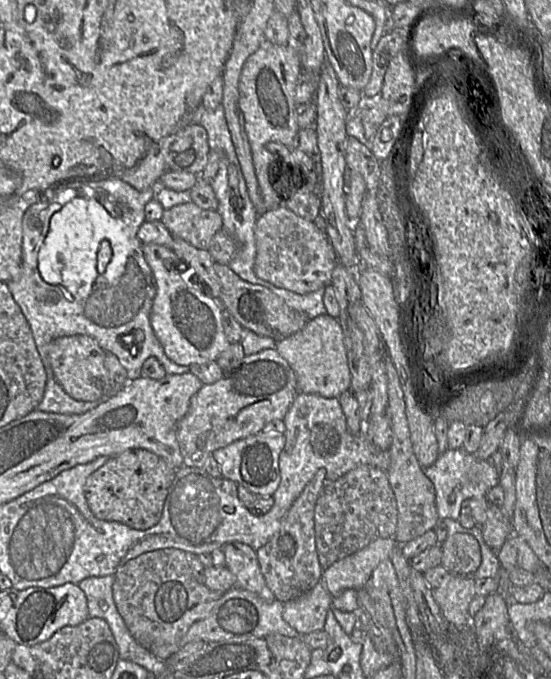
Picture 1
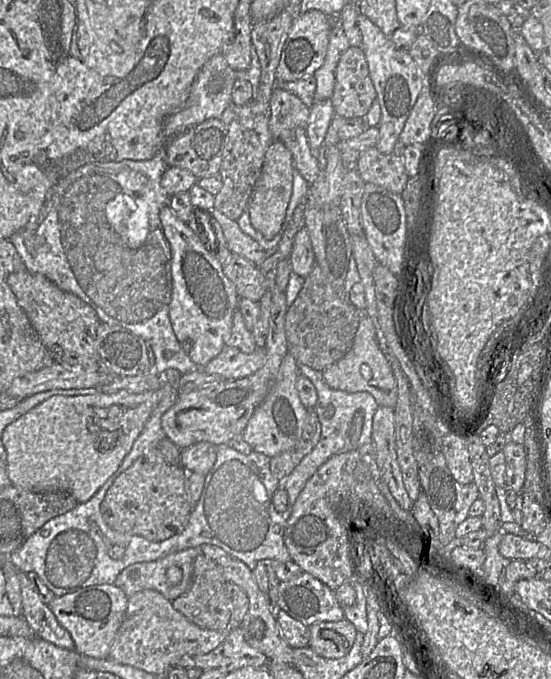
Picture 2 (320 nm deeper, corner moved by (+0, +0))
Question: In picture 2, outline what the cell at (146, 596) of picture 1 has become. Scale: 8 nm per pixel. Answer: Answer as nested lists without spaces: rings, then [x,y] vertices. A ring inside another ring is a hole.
[[[200,554],[193,563],[191,585],[187,591],[172,600],[172,605],[187,620],[202,629],[229,630],[234,625],[231,625],[231,612],[225,593],[225,582],[222,566]]]

